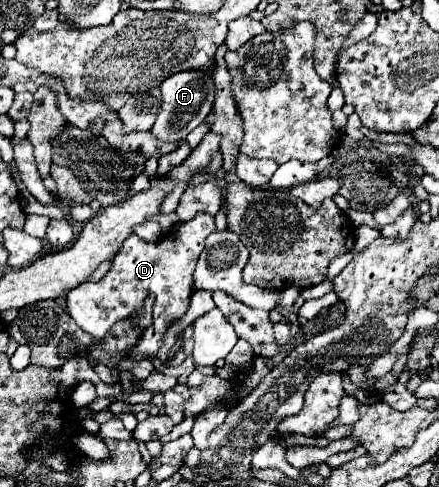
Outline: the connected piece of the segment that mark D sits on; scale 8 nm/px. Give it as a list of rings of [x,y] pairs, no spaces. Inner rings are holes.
[[[197,214],[197,218],[181,222],[177,228],[173,228],[171,234],[165,234],[159,242],[143,242],[141,238],[131,234],[123,242],[119,254],[115,256],[111,272],[101,282],[97,284],[85,282],[73,288],[69,296],[65,296],[71,318],[95,340],[105,338],[113,322],[119,322],[121,318],[131,318],[133,312],[141,312],[145,296],[153,294],[155,296],[153,324],[143,330],[137,348],[131,350],[129,358],[131,360],[155,358],[165,330],[189,308],[189,298],[193,294],[195,264],[203,250],[203,242],[211,232],[215,232],[215,222],[211,220],[211,216]]]

